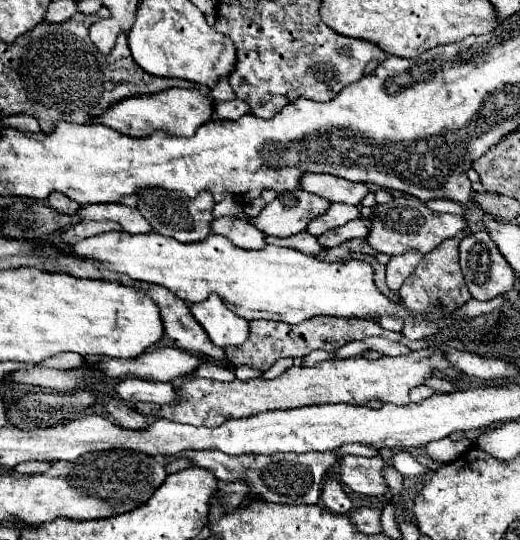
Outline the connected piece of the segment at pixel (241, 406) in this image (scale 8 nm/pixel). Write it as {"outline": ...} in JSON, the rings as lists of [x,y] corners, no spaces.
{"outline":[[[426,347],[420,351],[412,351],[404,357],[380,357],[380,359],[366,359],[366,357],[352,357],[352,359],[334,359],[322,361],[314,367],[290,367],[280,377],[264,381],[264,379],[248,379],[232,383],[212,381],[212,379],[192,379],[182,381],[178,391],[186,395],[182,403],[172,405],[150,405],[150,403],[136,403],[134,409],[150,415],[150,417],[164,417],[176,423],[188,425],[202,425],[202,427],[218,427],[232,417],[252,417],[262,411],[270,409],[296,409],[304,405],[322,405],[322,403],[350,403],[350,405],[366,405],[370,399],[380,399],[384,403],[394,405],[408,405],[410,397],[408,391],[412,387],[422,385],[422,381],[440,371],[448,377],[460,377],[444,357],[444,353],[436,347]]]}

